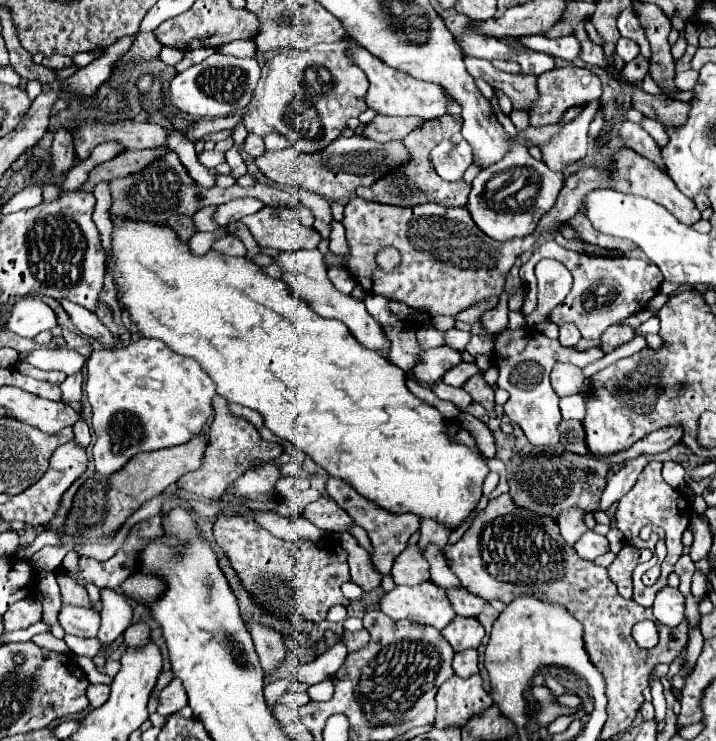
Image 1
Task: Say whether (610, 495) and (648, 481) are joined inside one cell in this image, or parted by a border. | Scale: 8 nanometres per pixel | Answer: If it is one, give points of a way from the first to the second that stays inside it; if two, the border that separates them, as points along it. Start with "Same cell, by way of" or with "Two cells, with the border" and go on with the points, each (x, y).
Two cells, with the border (612, 509), (615, 507), (616, 502), (620, 501), (621, 497), (624, 497), (625, 493), (628, 493), (633, 488), (643, 469), (650, 463)

